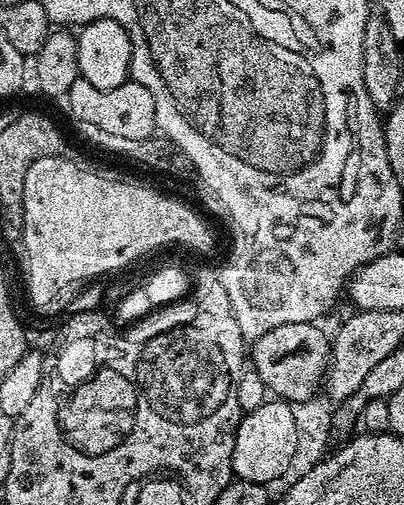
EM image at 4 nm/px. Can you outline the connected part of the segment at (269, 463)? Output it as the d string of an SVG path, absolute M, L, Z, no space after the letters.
M269 399L261 407L244 414L233 443L233 474L240 481L270 486L270 481L283 477L295 461L301 434L295 426L292 406L282 399Z

